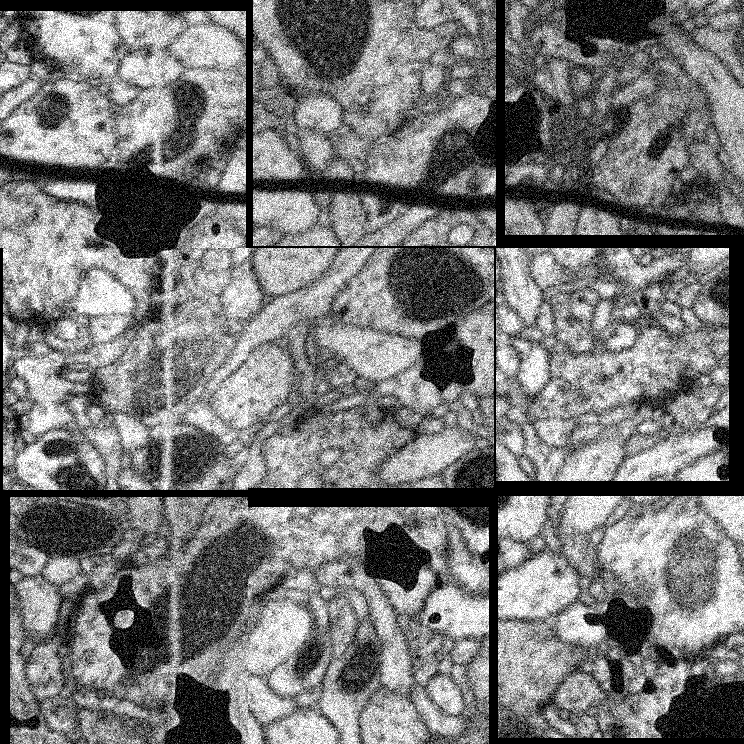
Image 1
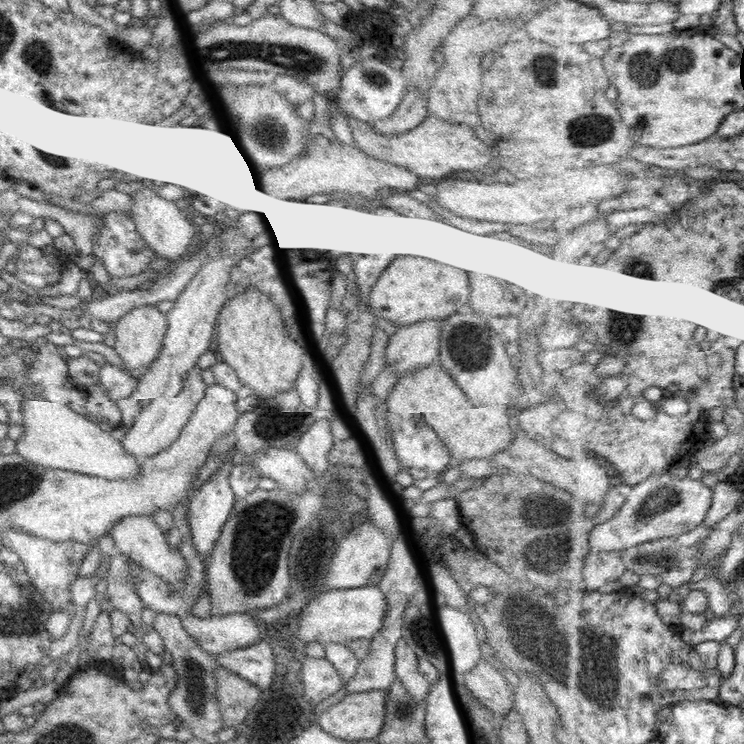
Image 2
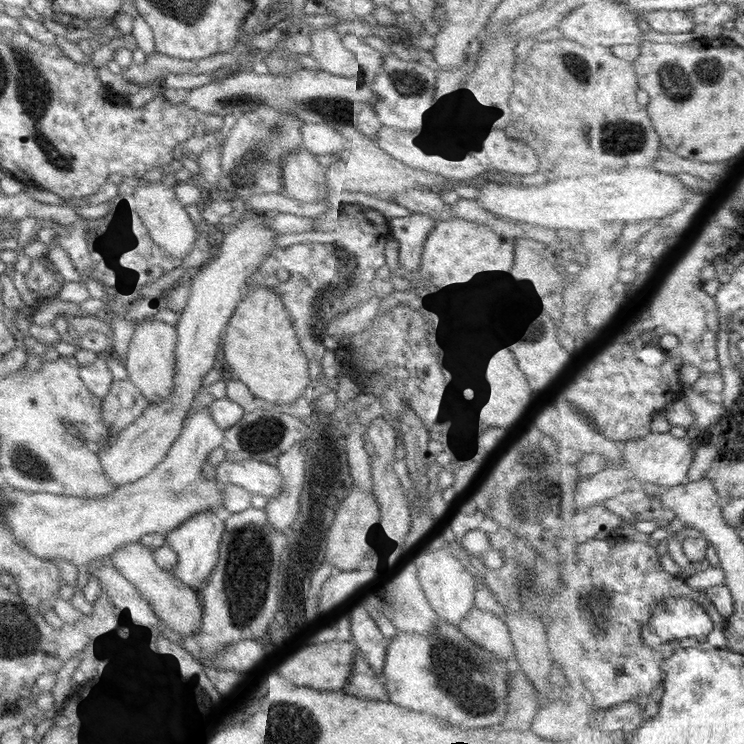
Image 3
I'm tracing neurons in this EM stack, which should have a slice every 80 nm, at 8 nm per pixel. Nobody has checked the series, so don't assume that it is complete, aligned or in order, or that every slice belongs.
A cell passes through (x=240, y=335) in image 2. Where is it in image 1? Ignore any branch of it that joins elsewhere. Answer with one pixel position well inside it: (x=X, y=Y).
(x=486, y=336)

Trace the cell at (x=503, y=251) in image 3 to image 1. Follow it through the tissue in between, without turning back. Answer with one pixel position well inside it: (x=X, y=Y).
(x=290, y=260)

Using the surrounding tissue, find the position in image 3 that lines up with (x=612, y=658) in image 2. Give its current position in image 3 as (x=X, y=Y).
(x=612, y=604)

